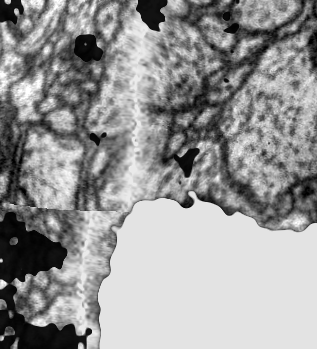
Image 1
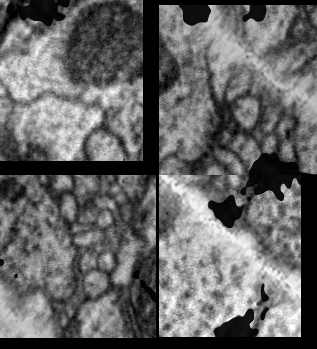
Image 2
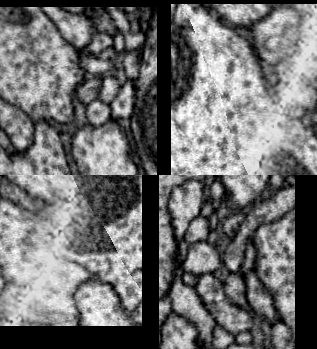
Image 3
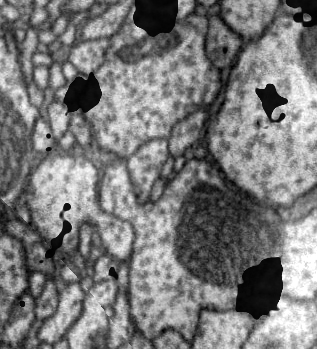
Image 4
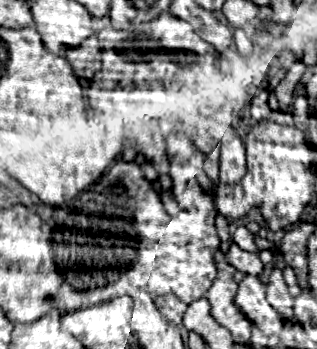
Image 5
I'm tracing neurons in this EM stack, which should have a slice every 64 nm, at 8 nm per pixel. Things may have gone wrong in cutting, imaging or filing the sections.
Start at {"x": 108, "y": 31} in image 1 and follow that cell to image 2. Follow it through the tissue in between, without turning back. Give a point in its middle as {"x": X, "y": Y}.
{"x": 61, "y": 181}

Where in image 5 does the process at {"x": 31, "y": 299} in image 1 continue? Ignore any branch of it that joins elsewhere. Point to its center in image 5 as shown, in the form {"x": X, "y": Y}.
{"x": 277, "y": 291}

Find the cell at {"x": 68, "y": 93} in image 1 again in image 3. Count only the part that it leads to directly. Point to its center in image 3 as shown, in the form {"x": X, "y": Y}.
{"x": 89, "y": 93}

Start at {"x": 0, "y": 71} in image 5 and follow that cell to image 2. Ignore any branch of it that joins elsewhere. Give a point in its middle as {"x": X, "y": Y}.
{"x": 181, "y": 269}

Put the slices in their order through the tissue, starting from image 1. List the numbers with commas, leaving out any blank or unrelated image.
1, 2, 3, 4, 5

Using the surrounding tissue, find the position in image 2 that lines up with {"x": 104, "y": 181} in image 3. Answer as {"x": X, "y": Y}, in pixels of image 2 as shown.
{"x": 117, "y": 45}

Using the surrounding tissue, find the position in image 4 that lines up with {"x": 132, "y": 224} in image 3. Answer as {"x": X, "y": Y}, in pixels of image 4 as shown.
{"x": 176, "y": 280}

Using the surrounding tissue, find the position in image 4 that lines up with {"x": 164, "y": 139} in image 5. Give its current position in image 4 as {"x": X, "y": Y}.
{"x": 166, "y": 147}

